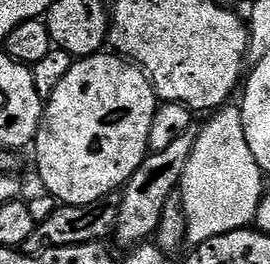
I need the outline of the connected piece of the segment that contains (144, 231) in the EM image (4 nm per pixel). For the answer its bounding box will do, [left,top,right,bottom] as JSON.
[116,131,195,246]

